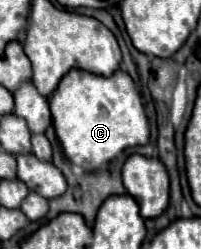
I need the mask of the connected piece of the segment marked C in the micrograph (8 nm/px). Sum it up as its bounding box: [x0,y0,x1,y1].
[49,69,149,171]

